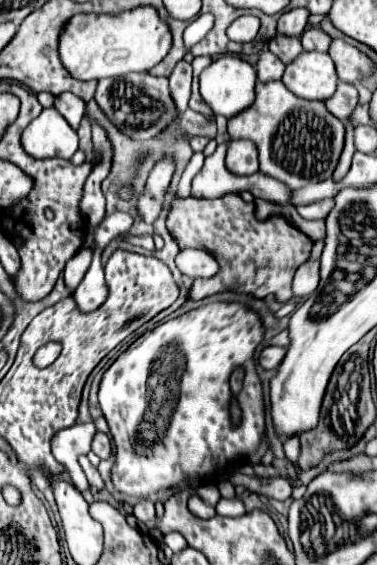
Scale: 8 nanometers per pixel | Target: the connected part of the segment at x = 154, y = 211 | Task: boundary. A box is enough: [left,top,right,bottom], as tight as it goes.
[138,157,176,223]

